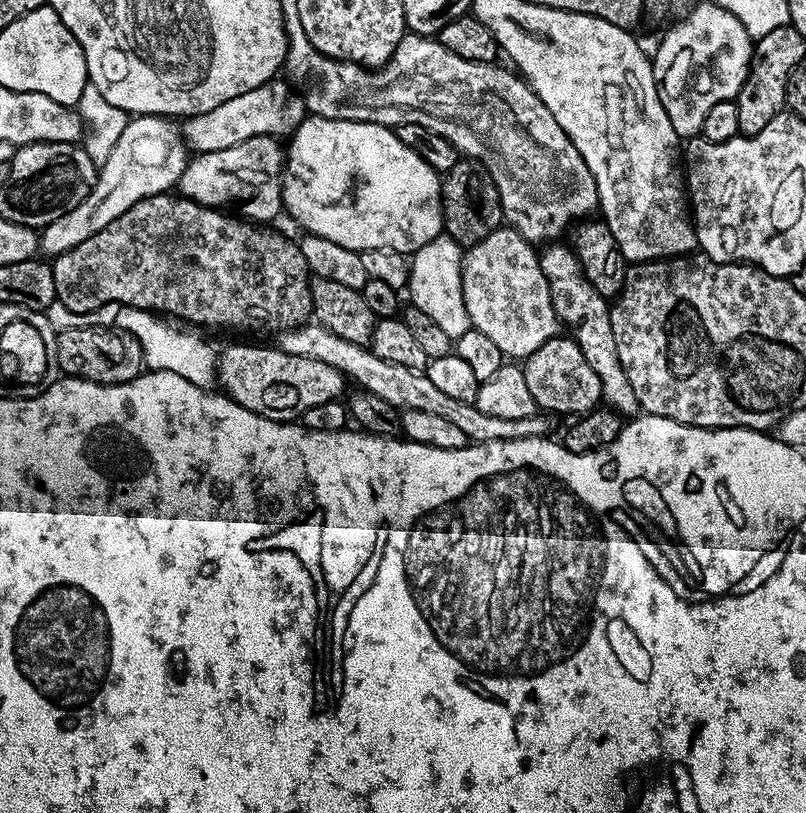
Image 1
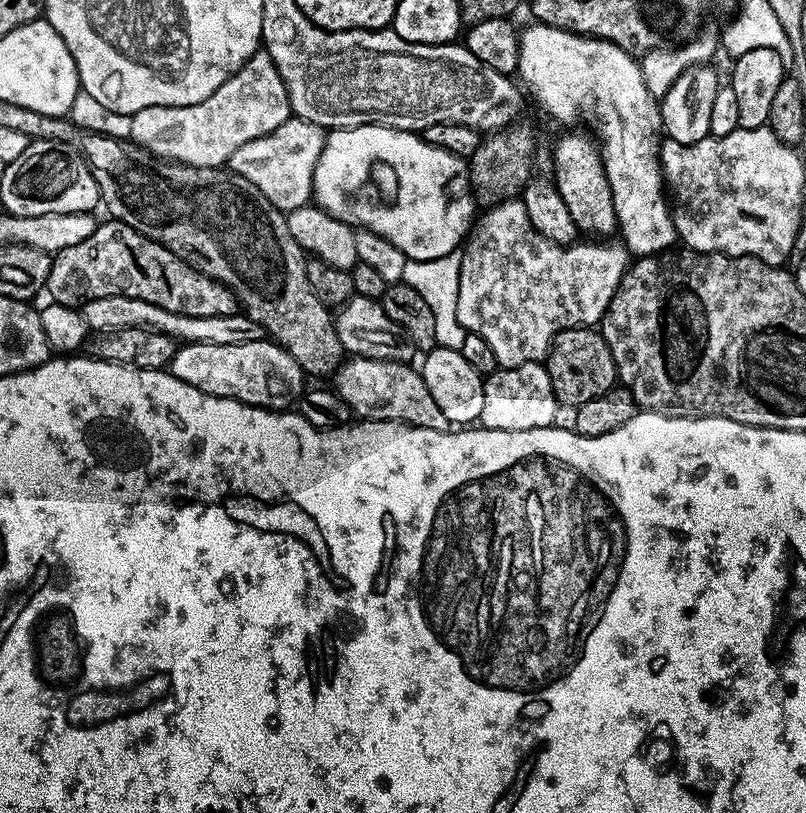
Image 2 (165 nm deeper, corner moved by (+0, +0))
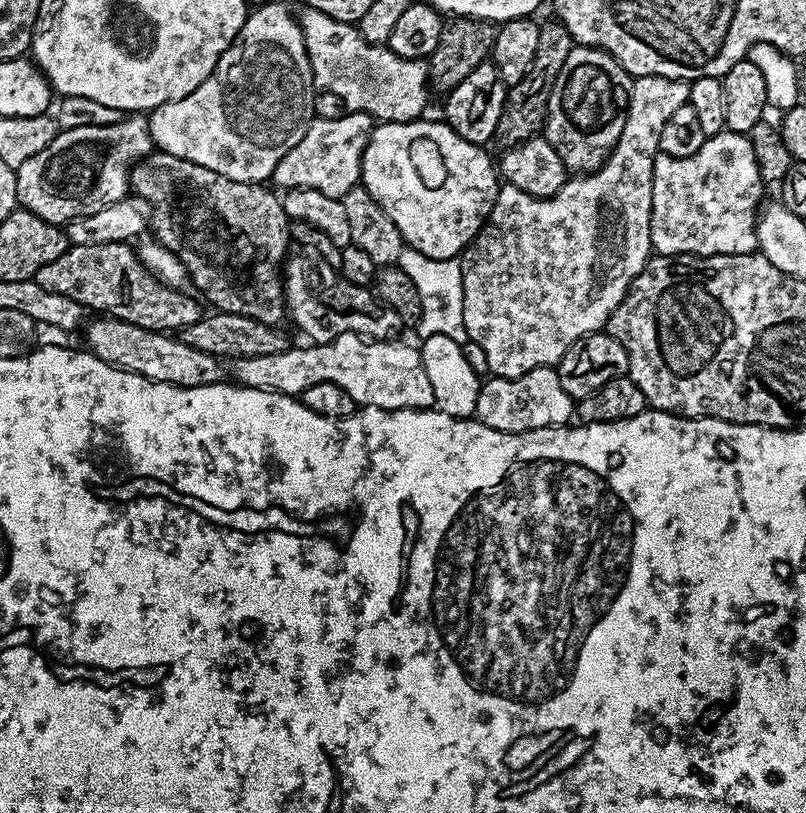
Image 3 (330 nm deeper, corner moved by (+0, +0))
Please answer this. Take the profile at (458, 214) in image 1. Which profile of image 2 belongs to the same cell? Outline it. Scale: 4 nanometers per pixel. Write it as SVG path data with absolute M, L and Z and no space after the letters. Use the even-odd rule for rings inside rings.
M513 122L505 128L489 132L481 139L478 150L468 160L468 177L472 183L472 197L481 209L517 199L529 180L533 179L532 159L536 156L536 132L528 124Z

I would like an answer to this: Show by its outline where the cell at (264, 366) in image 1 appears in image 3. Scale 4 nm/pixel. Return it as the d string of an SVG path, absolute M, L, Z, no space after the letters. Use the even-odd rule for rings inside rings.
M89 319L86 324L86 329L88 328L86 348L102 362L114 364L118 368L126 369L127 372L136 372L139 376L145 376L151 380L177 384L183 388L221 383L221 361L202 350L194 350L194 346L186 346L183 338L162 332L151 332L125 320L92 319Z

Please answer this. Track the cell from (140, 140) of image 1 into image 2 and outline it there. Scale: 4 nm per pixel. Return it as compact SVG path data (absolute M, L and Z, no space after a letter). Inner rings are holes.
M257 50L243 68L239 68L229 80L218 86L218 90L214 90L210 98L194 106L150 106L146 110L133 112L130 138L134 143L141 144L147 152L152 152L163 160L176 160L180 164L199 168L218 168L227 165L228 159L240 146L246 146L246 142L278 130L278 126L282 126L282 122L286 122L291 116L292 107L282 74L276 69L268 52Z

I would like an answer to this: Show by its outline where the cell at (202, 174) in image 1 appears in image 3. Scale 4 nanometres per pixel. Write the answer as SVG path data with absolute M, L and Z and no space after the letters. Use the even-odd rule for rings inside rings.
M344 112L337 120L320 119L313 119L302 142L278 162L271 183L280 190L309 188L326 194L326 198L343 200L350 189L361 183L360 159L364 156L374 121L365 112Z

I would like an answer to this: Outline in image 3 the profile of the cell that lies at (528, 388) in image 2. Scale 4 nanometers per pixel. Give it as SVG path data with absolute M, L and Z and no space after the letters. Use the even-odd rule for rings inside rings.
M555 367L535 368L518 378L502 378L492 376L480 385L475 419L481 424L490 426L496 432L533 432L539 428L558 428L569 423L574 416L574 401L566 390L562 390L562 382L558 378Z

